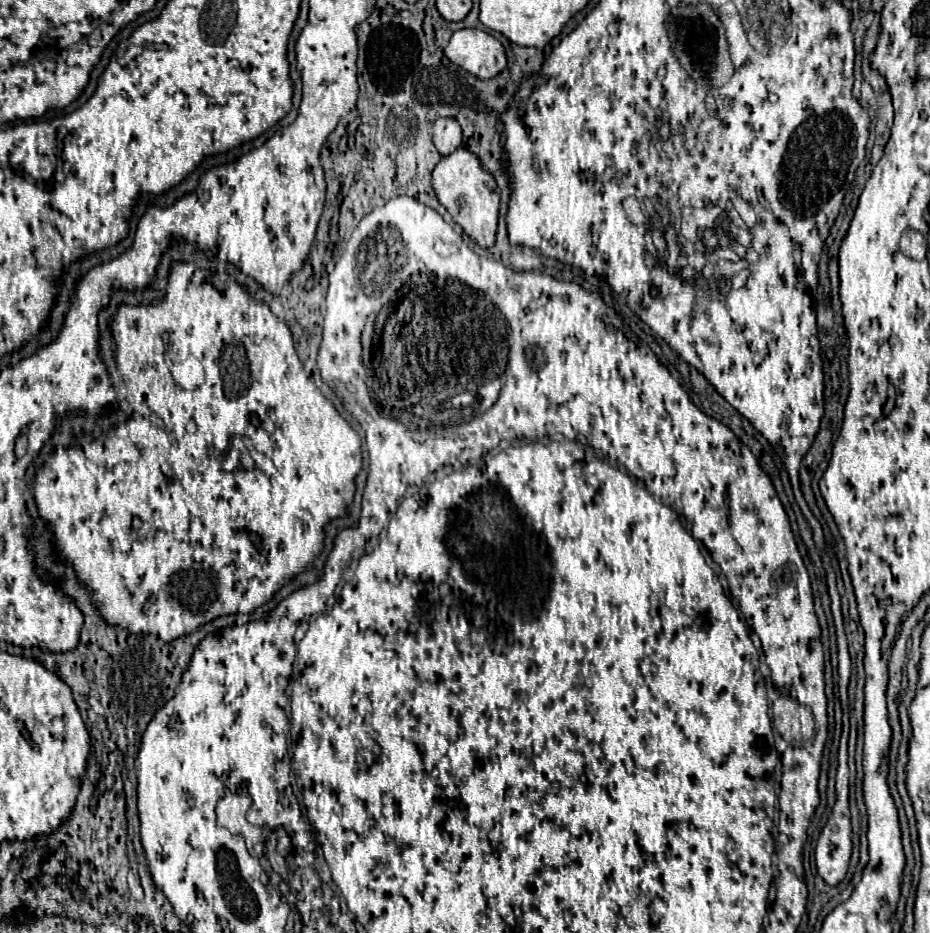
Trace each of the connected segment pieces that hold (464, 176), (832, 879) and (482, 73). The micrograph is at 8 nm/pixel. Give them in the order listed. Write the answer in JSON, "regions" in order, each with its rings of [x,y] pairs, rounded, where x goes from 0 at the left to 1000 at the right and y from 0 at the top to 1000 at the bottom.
{"regions":[[[[492,158],[486,166],[475,168],[465,185],[465,200],[469,205],[471,215],[480,222],[486,235],[499,245],[499,250],[512,258],[516,265],[529,265],[533,258],[535,245],[535,222],[538,222],[538,205],[533,203],[533,192],[518,179],[516,170],[499,158]]],[[[912,798],[910,805],[903,801],[901,803],[901,831],[899,831],[899,863],[895,867],[895,874],[890,876],[888,886],[882,893],[880,906],[877,906],[877,929],[880,938],[890,946],[890,949],[901,949],[912,934],[914,916],[916,916],[916,882],[914,882],[913,865],[913,835],[914,829],[912,823]]],[[[495,31],[477,53],[482,63],[514,85],[529,85],[544,74],[544,55],[535,42],[516,31]]]]}

